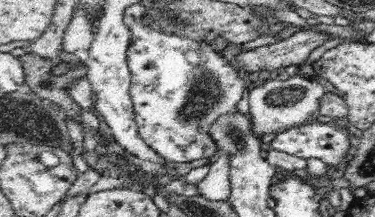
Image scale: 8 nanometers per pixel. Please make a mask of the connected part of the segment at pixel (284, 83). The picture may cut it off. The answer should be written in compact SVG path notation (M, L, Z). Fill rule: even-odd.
M293 75L287 80L267 79L263 84L246 92L252 132L256 136L268 139L279 130L287 130L305 122L312 122L318 118L319 100L325 92L325 86L317 81L316 76Z

